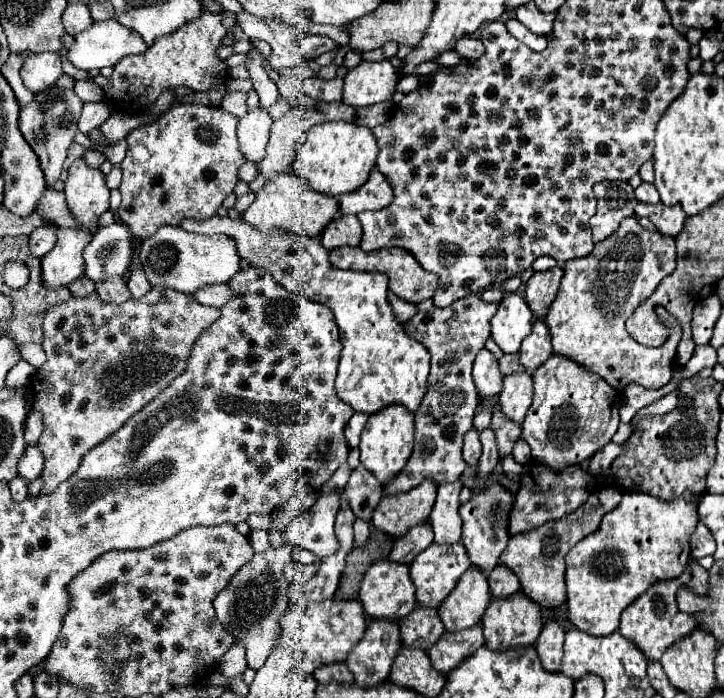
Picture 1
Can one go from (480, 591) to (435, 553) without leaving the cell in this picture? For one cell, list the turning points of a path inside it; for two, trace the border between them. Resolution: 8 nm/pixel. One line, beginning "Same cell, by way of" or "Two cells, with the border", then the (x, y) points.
Two cells, with the border (438, 607), (454, 589), (460, 576), (468, 568), (471, 568), (472, 565)

